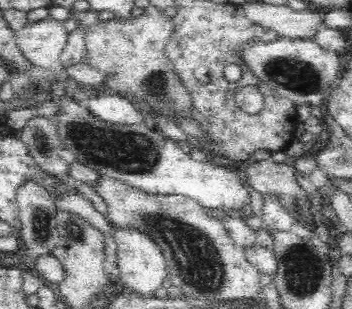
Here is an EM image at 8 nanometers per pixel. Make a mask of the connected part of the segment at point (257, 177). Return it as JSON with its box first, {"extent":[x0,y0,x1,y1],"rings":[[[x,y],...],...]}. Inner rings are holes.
{"extent":[245,158,324,230],"rings":[[[269,158],[251,163],[245,171],[246,185],[250,185],[264,198],[277,198],[286,212],[293,216],[295,223],[305,225],[308,230],[317,228],[317,218],[324,217],[324,214],[312,211],[313,204],[298,184],[291,162],[276,163]]]}

